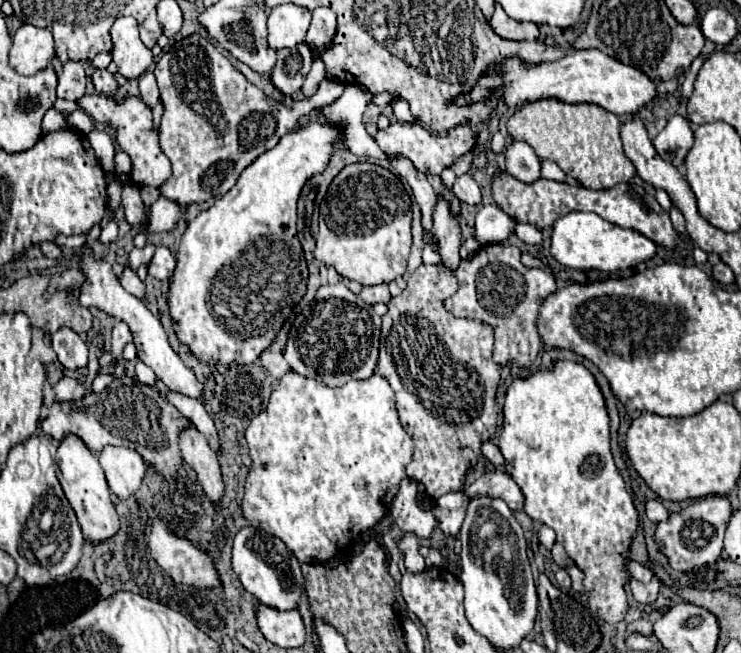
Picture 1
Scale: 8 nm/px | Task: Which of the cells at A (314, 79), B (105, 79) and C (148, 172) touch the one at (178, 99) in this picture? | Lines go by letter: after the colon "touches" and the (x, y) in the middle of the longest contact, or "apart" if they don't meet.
A: touches (316, 90)
B: apart
C: touches (165, 156)

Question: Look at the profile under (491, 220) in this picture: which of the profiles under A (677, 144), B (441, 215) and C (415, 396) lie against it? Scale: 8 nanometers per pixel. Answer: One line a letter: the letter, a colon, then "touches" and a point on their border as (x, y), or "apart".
A: apart
B: apart
C: apart

